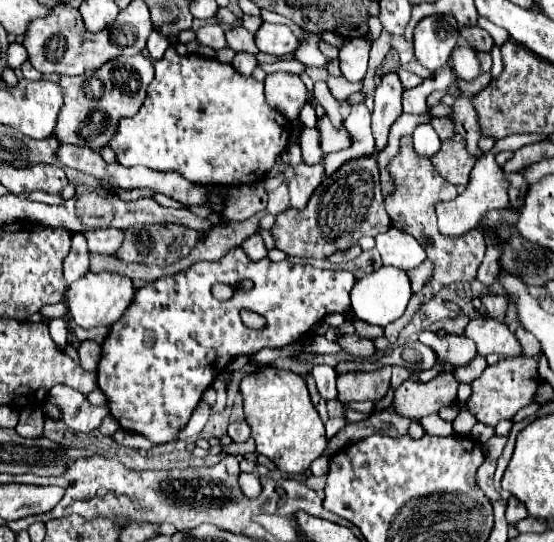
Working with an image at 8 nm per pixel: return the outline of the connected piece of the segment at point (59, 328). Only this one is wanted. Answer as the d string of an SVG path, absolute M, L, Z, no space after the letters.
M49 319L47 327L49 327L51 339L57 343L57 347L65 349L65 345L67 345L67 323L65 323L65 319Z

